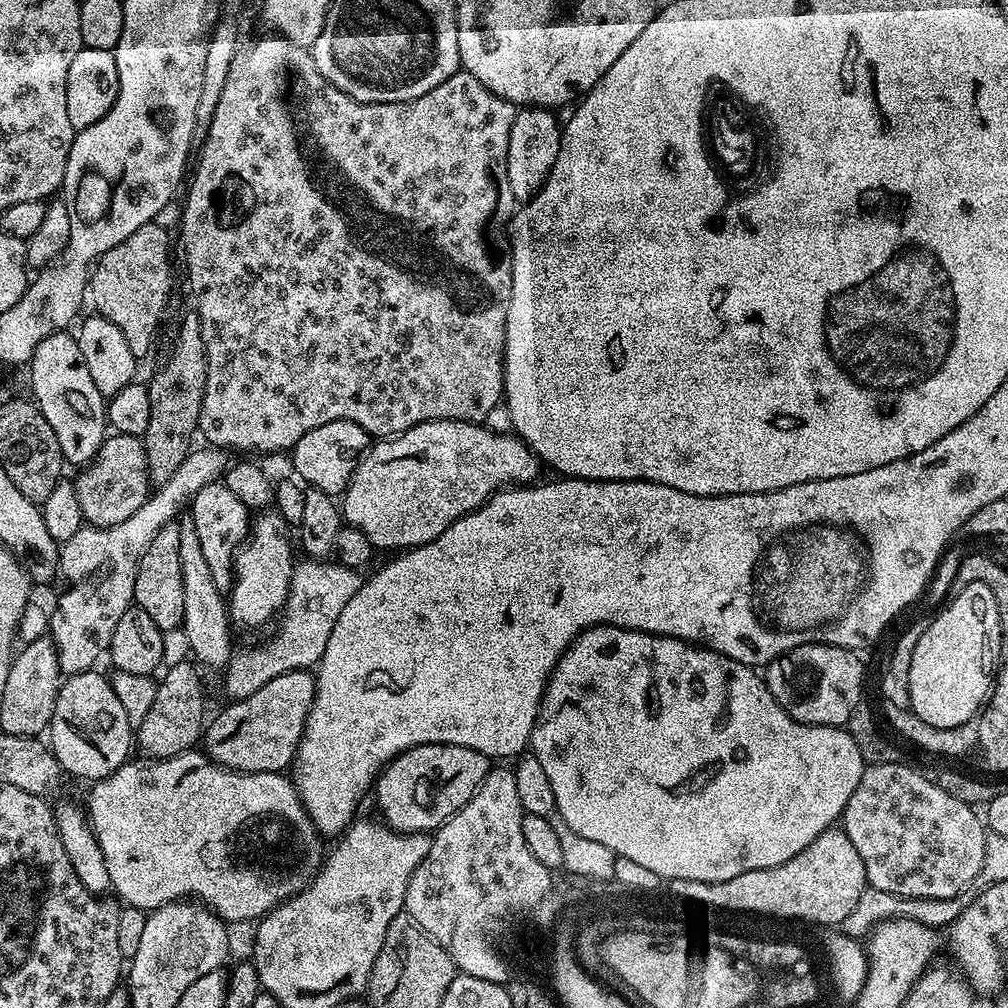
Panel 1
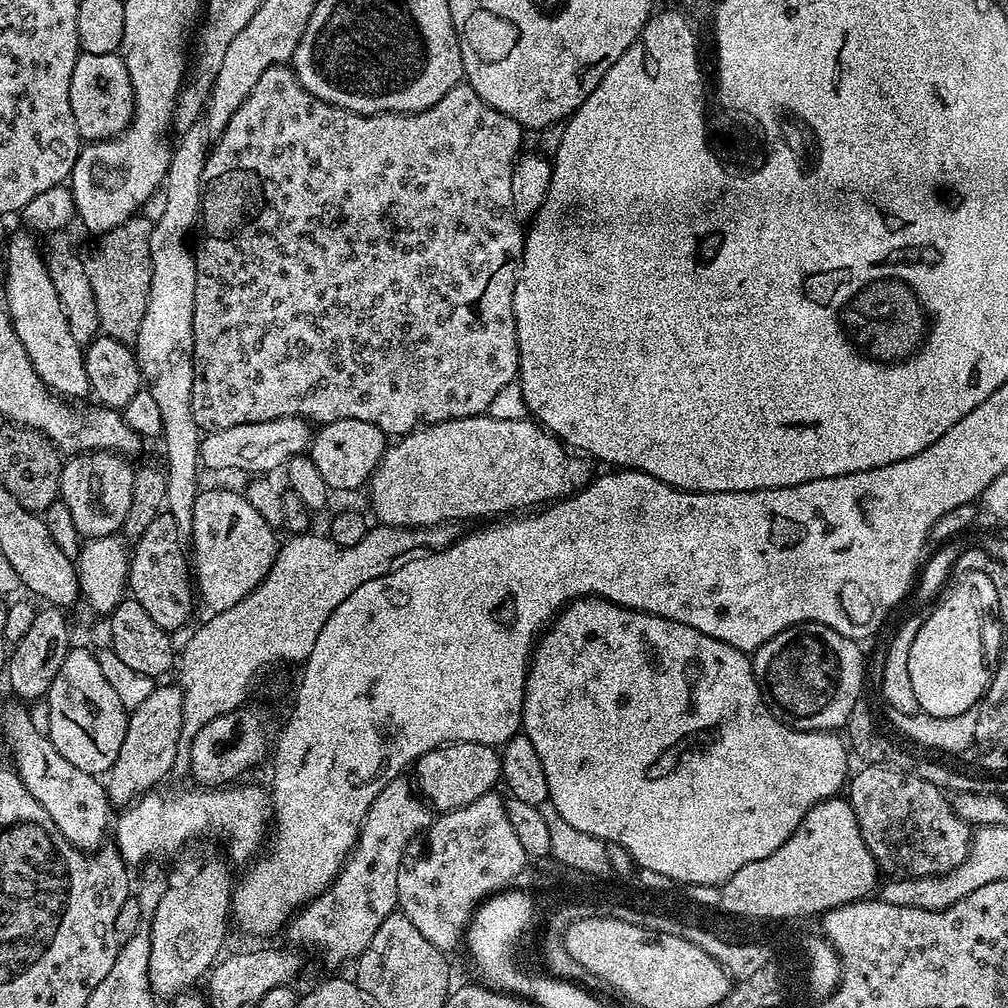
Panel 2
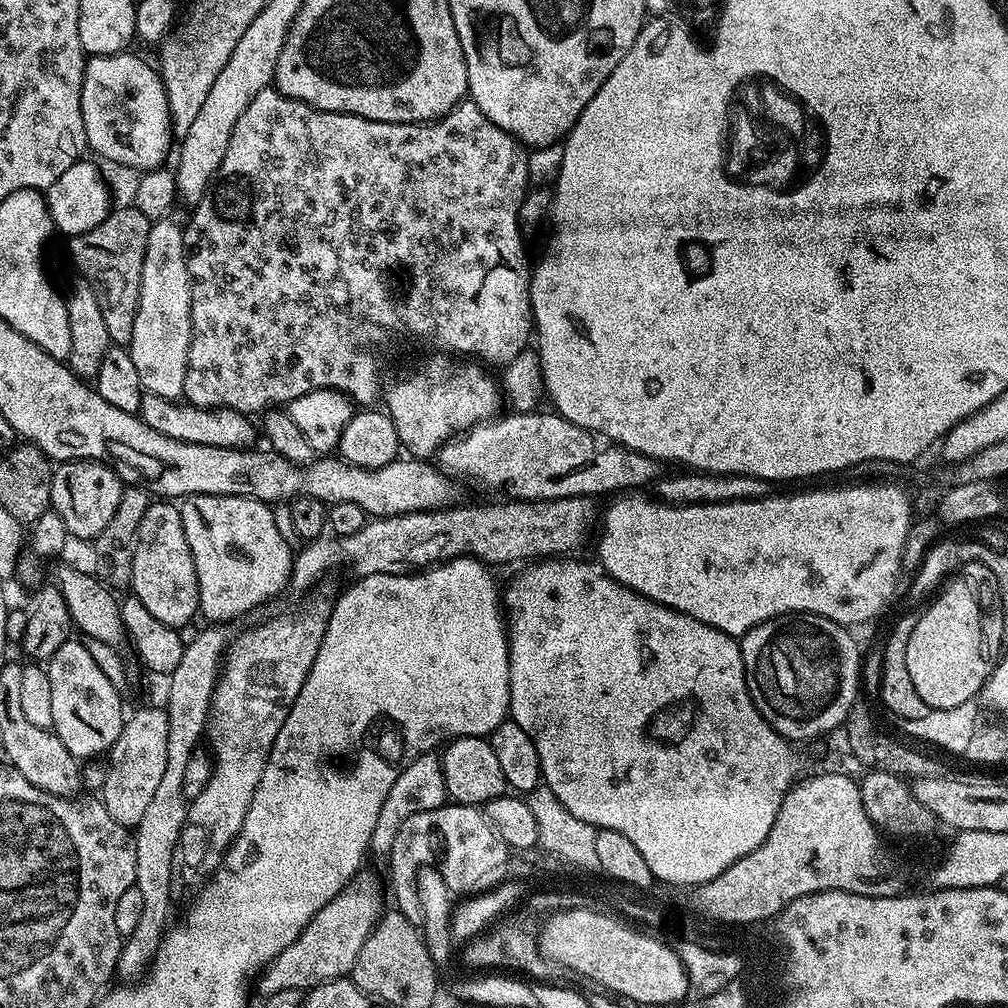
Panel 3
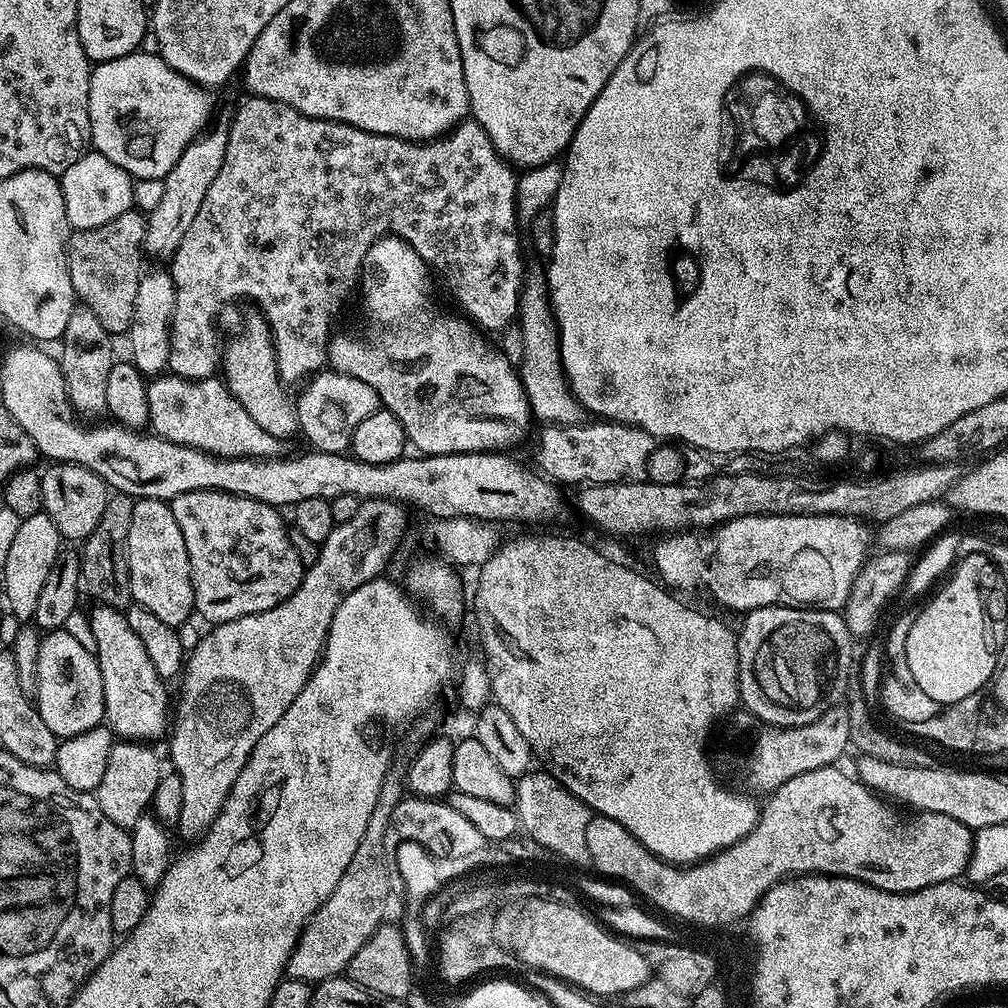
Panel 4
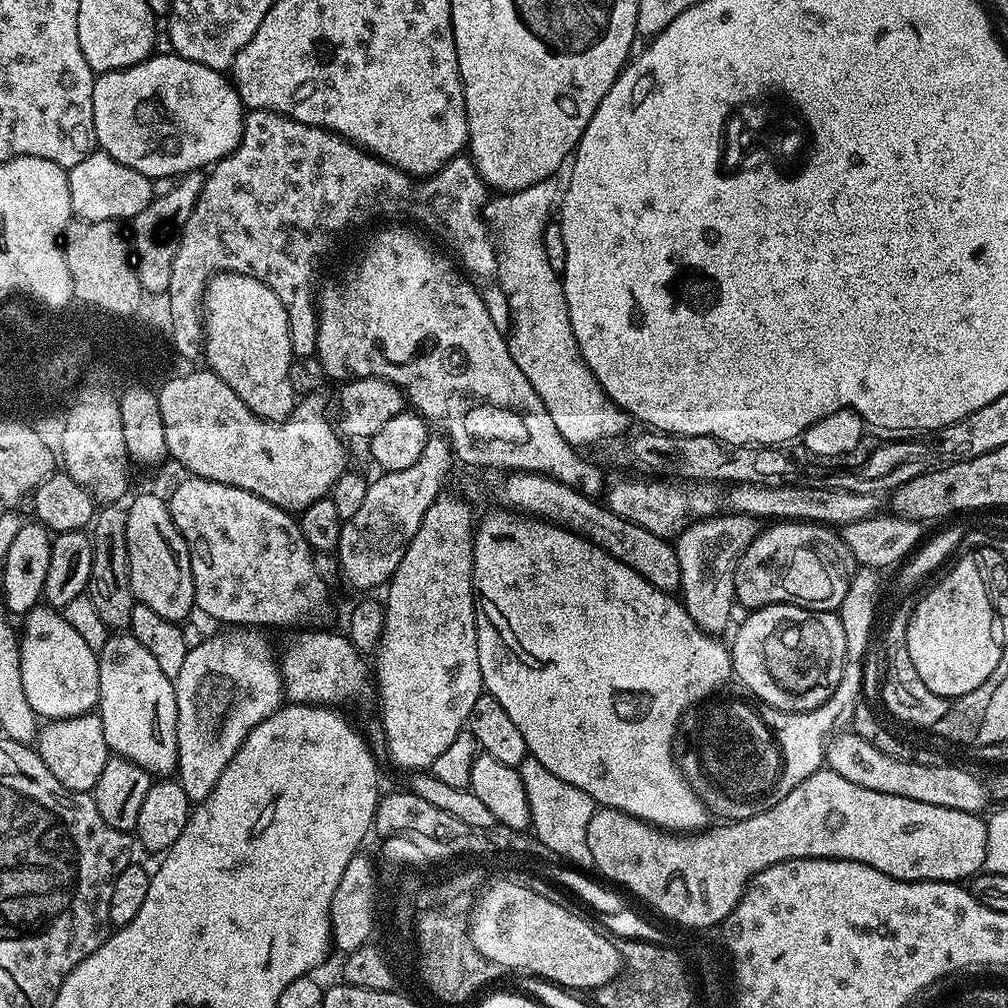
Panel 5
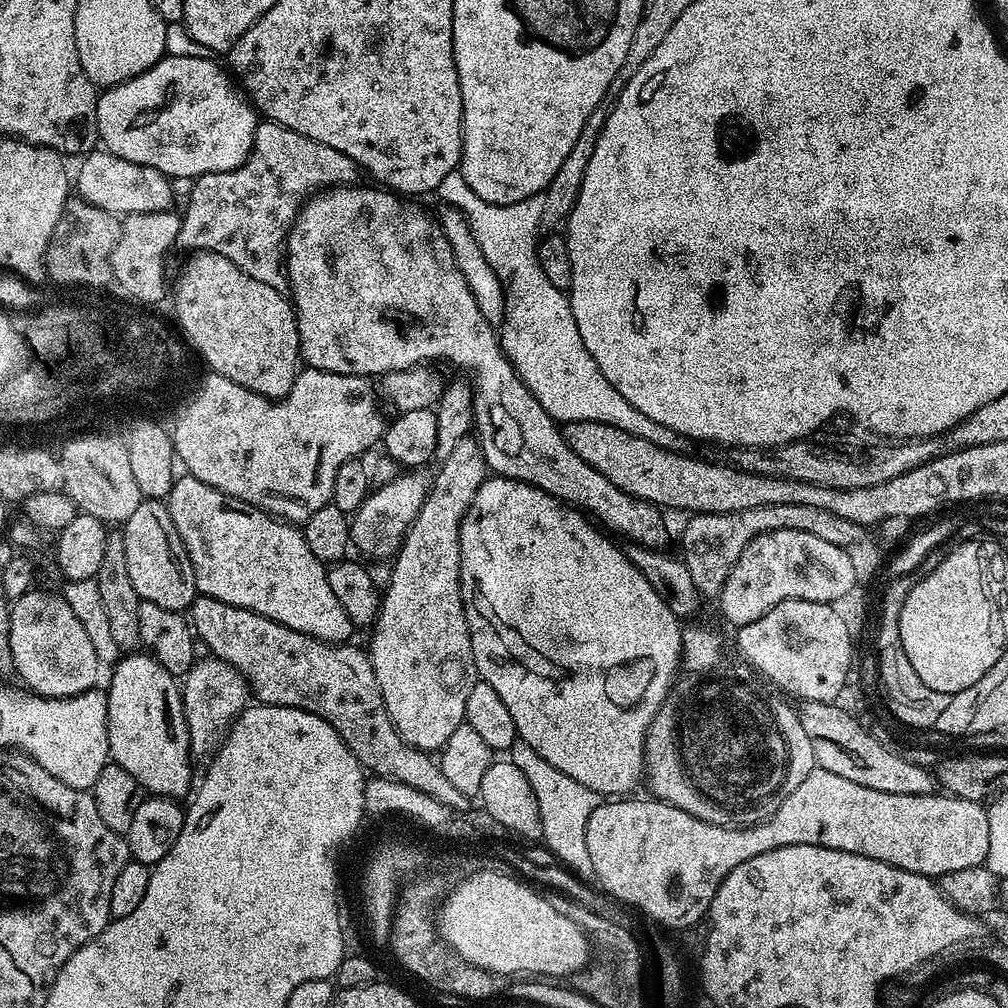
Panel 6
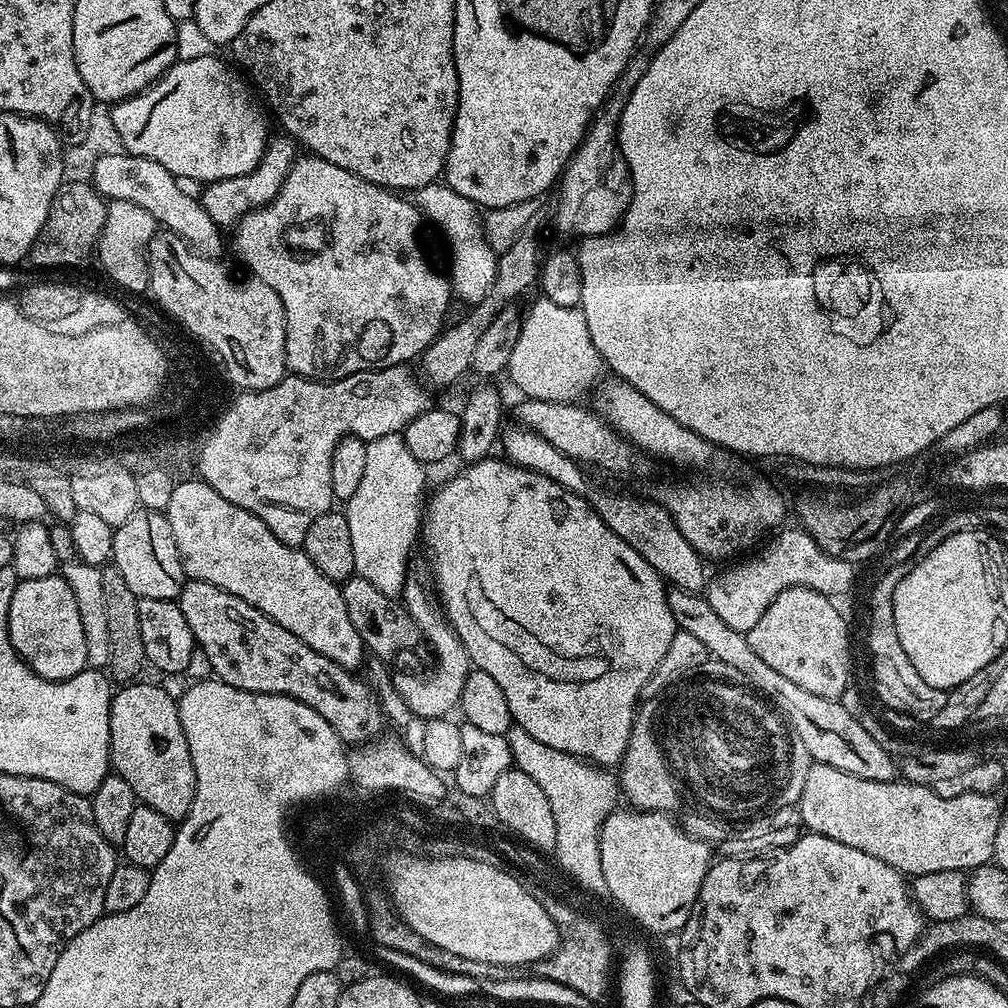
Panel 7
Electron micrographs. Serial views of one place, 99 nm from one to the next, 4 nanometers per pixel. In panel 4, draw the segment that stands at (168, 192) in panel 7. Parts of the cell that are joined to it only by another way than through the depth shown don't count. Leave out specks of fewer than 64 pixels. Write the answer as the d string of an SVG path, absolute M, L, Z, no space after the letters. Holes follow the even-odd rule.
M95 150L85 151L59 177L60 189L66 204L66 218L73 229L97 228L114 218L118 214L133 211L132 185L134 180L121 166L116 166Z

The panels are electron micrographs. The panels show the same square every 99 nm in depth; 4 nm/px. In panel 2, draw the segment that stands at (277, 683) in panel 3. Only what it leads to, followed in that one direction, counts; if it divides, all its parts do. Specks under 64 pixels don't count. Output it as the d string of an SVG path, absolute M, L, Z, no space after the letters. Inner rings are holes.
M181 855L173 868L168 872L168 889L162 894L162 902L158 902L158 910L150 921L150 986L152 994L157 998L163 996L179 997L187 993L196 979L203 977L212 965L221 959L225 951L224 939L228 936L230 909L232 907L232 889L234 876L228 873L229 865L216 856L184 856Z

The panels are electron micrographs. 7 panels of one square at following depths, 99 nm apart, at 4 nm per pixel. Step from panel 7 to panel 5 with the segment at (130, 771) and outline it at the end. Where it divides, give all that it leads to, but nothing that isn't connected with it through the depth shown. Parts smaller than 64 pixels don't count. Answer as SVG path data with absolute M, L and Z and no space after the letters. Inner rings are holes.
M131 634L109 635L106 646L98 653L100 665L100 702L98 715L102 722L102 734L106 734L109 753L126 758L142 770L152 773L156 778L168 778L176 771L178 762L178 706L176 705L176 686L166 678L158 662L138 638Z

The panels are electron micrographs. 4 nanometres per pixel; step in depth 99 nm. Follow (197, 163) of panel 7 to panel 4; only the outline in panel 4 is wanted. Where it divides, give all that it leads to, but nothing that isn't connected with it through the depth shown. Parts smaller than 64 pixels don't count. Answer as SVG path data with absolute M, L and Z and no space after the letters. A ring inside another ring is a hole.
M137 50L122 58L99 61L92 68L87 95L91 128L89 139L95 151L116 166L121 166L132 179L158 182L173 169L189 142L209 125L214 104L213 95L207 89L178 74L157 53L144 51Z

